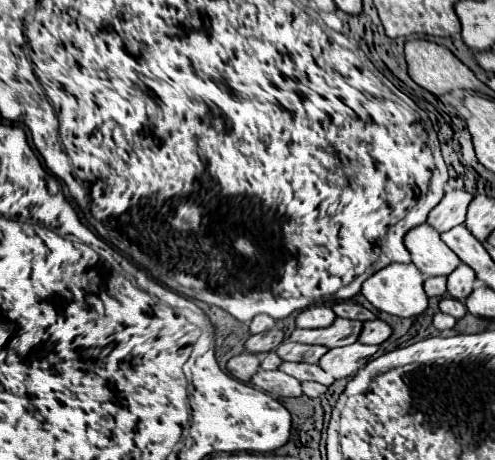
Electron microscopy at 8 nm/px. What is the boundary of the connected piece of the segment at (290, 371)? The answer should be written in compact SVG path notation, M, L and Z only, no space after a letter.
M281 363L279 369L291 377L295 377L297 381L317 381L321 385L331 385L335 379L325 373L319 365L309 365L309 363Z

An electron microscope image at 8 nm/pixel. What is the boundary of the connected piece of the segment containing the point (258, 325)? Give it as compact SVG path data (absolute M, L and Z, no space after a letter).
M257 315L257 317L251 321L249 331L251 331L251 335L255 335L255 333L269 331L271 327L275 327L275 319L271 319L269 315Z

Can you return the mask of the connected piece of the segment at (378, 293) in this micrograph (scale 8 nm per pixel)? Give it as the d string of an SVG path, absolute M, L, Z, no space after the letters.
M393 263L385 269L381 269L379 273L373 273L361 287L361 295L379 311L395 315L395 317L415 317L421 315L427 309L427 295L423 291L423 275L421 271L409 263L409 265L401 265L401 263Z

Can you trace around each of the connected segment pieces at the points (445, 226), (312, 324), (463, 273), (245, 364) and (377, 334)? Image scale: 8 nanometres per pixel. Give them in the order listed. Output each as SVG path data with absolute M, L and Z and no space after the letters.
M449 189L445 193L445 197L439 201L439 205L435 205L431 209L427 223L439 233L445 233L445 231L465 223L465 215L467 215L467 207L469 207L471 199L473 199L473 195L469 195L467 191Z
M313 305L313 307L307 307L305 311L301 311L295 319L295 325L301 327L301 329L319 329L319 327L327 327L335 321L335 313L325 307L325 305Z
M461 263L449 277L447 277L447 293L457 299L457 301L465 301L469 297L469 293L473 291L475 285L475 273L473 269L469 269L465 263Z
M241 353L241 355L235 355L227 361L227 371L237 379L237 381L243 381L243 383L249 383L251 377L259 371L259 365L261 365L261 359L257 355L251 355L251 353Z
M373 319L363 323L359 341L365 345L381 345L385 339L389 339L389 335L391 335L391 327L379 319Z

